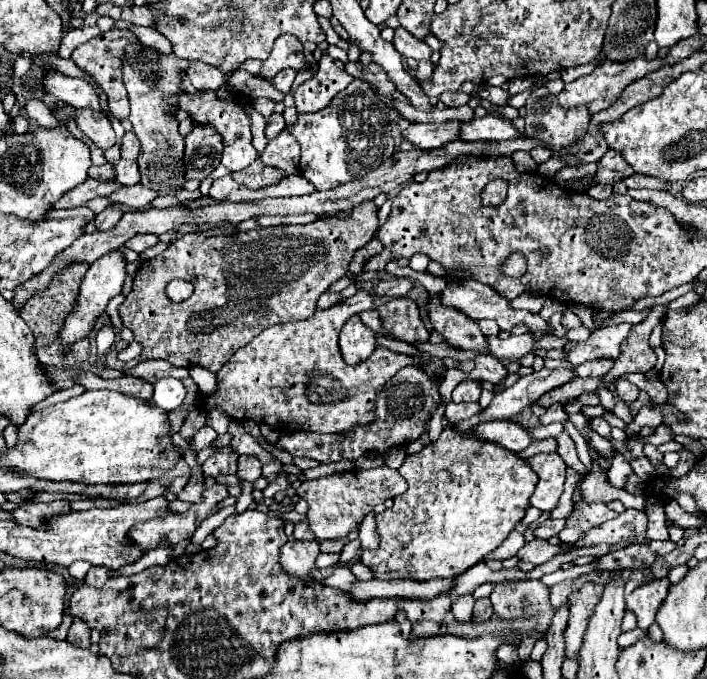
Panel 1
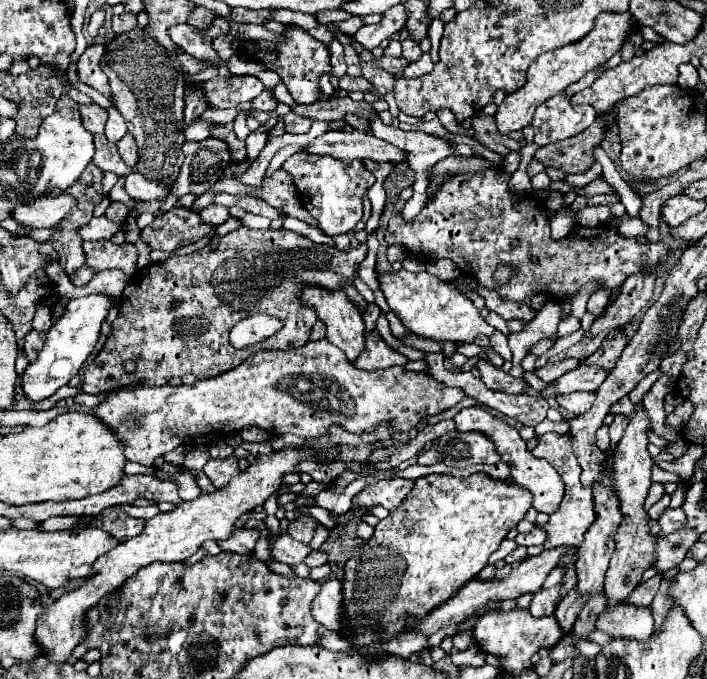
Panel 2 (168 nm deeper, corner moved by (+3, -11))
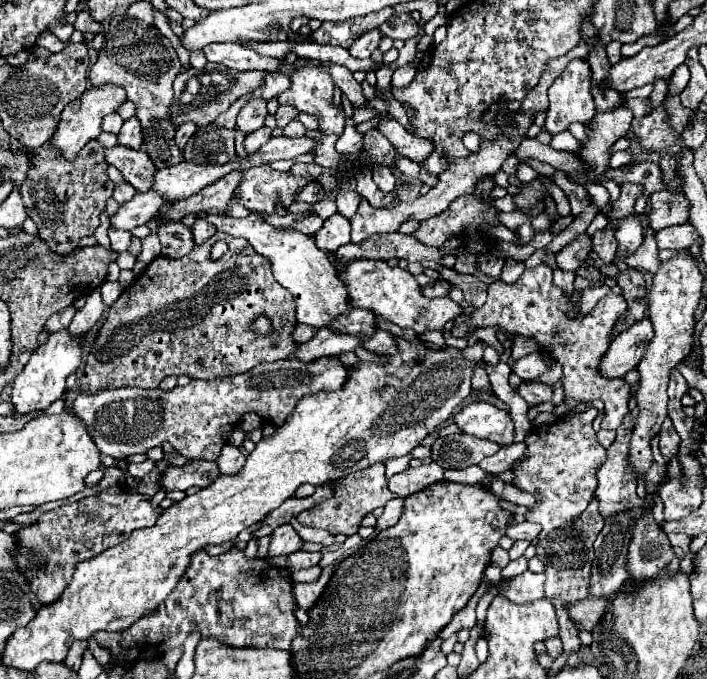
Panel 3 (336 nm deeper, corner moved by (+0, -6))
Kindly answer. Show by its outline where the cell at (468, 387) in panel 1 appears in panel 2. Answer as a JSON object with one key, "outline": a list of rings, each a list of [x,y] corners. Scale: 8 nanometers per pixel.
{"outline":[[[469,406],[469,408],[463,408],[457,412],[457,416],[453,418],[455,424],[457,424],[457,430],[461,432],[471,432],[471,430],[479,430],[483,434],[487,434],[495,446],[497,446],[497,452],[501,454],[501,458],[511,466],[511,480],[517,482],[519,486],[525,486],[527,490],[531,490],[533,494],[533,508],[537,512],[543,512],[543,514],[553,514],[561,500],[563,500],[563,494],[565,494],[565,488],[563,488],[563,480],[561,476],[555,472],[555,468],[547,462],[547,460],[541,460],[541,458],[535,458],[531,454],[531,450],[527,448],[525,440],[519,436],[519,432],[509,426],[507,422],[491,416],[483,406]]]}

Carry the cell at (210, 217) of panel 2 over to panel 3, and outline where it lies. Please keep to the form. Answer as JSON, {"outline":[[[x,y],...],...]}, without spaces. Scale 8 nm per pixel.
{"outline":[[[196,219],[194,227],[192,227],[192,235],[194,235],[194,243],[202,245],[204,241],[208,241],[214,235],[214,227],[210,227],[210,223],[206,223],[204,219]]]}

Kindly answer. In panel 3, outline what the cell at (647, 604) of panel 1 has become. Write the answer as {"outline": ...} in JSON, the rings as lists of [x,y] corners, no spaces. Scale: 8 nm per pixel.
{"outline":[[[590,595],[582,601],[566,603],[566,611],[570,615],[570,621],[578,629],[586,629],[586,631],[594,629],[594,625],[602,619],[606,609],[610,609],[610,601],[608,599],[598,599],[594,595]]]}

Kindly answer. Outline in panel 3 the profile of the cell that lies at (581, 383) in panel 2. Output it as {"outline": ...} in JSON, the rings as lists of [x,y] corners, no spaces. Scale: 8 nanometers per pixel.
{"outline":[[[648,317],[634,323],[624,333],[620,333],[612,341],[608,353],[602,359],[602,367],[600,367],[602,375],[606,375],[608,379],[610,377],[622,377],[624,373],[636,369],[638,363],[642,361],[644,353],[646,353],[648,335],[654,337],[652,321]]]}

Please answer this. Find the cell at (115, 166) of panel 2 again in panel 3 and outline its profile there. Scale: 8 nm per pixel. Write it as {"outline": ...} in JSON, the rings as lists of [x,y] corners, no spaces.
{"outline":[[[114,145],[112,149],[106,149],[106,163],[114,165],[136,191],[146,193],[152,189],[156,167],[144,151]]]}

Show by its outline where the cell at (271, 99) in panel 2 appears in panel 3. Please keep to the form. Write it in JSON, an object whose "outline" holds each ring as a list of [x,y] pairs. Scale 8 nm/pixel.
{"outline":[[[246,103],[246,107],[240,111],[236,119],[236,129],[240,129],[244,135],[250,135],[258,131],[264,125],[264,117],[268,115],[266,105],[262,103]]]}

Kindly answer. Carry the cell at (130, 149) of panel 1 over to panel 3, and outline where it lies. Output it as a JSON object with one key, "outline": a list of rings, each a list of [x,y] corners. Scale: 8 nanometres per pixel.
{"outline":[[[132,117],[132,119],[124,121],[124,125],[118,133],[118,143],[126,145],[130,149],[140,149],[140,145],[142,145],[142,127],[140,127],[138,117]]]}

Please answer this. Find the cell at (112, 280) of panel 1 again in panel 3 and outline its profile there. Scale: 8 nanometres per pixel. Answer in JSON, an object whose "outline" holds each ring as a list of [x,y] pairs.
{"outline":[[[62,331],[62,333],[50,335],[48,341],[34,351],[34,355],[30,357],[24,371],[12,381],[10,403],[12,403],[14,413],[26,415],[32,411],[44,411],[64,393],[66,377],[76,373],[76,369],[80,365],[80,359],[82,359],[80,343],[82,341],[84,341],[84,337],[76,339],[76,337],[70,337],[68,331]]]}

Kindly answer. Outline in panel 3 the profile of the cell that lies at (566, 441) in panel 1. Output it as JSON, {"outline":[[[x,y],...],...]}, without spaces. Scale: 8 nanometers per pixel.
{"outline":[[[588,407],[576,415],[556,419],[548,425],[548,429],[532,429],[524,439],[524,455],[512,465],[516,475],[514,485],[536,497],[536,505],[528,509],[526,519],[542,525],[542,537],[562,523],[574,521],[594,497],[598,485],[596,471],[606,461],[606,449],[596,441],[596,431],[592,429],[596,415],[598,409]]]}

